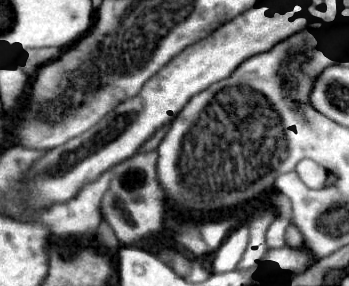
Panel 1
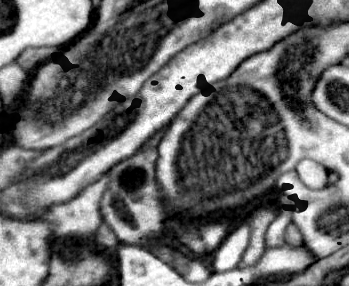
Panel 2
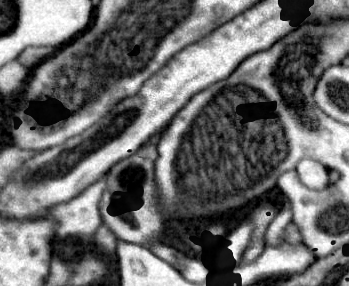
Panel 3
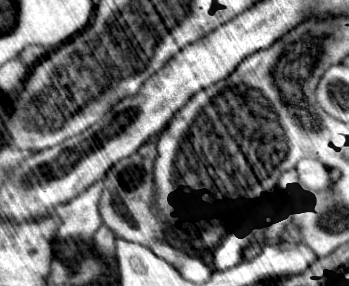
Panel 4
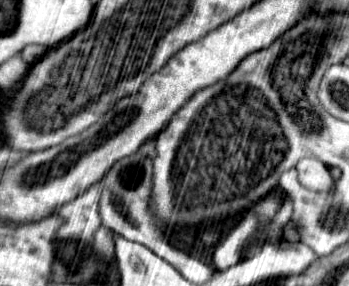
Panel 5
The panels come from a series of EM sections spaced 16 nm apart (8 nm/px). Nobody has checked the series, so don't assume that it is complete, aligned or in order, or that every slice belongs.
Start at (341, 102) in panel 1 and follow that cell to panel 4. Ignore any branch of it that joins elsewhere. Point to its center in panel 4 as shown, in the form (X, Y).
(343, 92)

